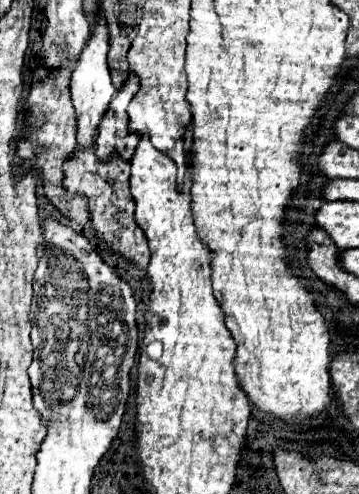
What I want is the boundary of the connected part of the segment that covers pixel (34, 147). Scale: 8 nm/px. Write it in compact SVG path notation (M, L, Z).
M38 67L34 71L34 79L42 81L38 85L32 85L24 105L28 119L26 121L26 135L18 139L16 147L16 165L32 165L42 173L44 181L44 195L50 199L50 203L68 219L76 221L80 227L84 227L90 221L88 213L88 201L84 195L68 195L66 189L62 187L64 179L64 161L70 159L78 147L76 143L76 115L74 107L70 103L70 73L68 71L48 71L46 67Z

